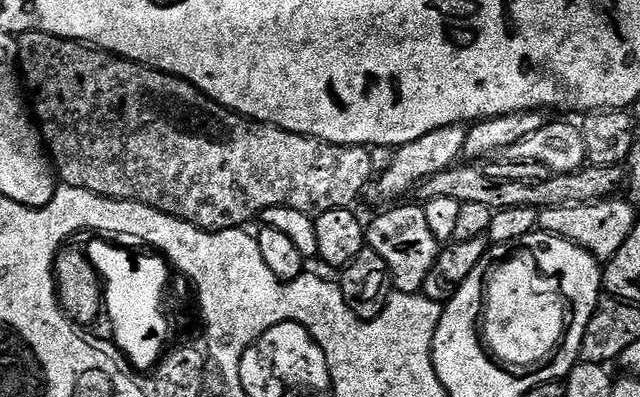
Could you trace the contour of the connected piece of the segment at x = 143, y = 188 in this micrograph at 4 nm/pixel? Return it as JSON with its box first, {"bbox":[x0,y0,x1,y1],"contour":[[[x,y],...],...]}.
{"bbox":[18,33,373,231],"contour":[[[22,33],[19,34],[18,44],[20,46],[20,59],[18,62],[18,72],[22,78],[23,88],[26,90],[27,96],[30,98],[30,109],[34,114],[35,120],[39,122],[38,128],[45,140],[50,143],[50,156],[54,162],[55,172],[58,174],[59,180],[63,182],[69,189],[89,189],[91,193],[97,193],[99,197],[109,197],[115,201],[137,201],[143,205],[154,207],[158,211],[168,214],[169,217],[176,217],[179,221],[185,221],[191,225],[198,226],[199,229],[205,231],[219,231],[221,229],[239,229],[247,226],[247,221],[252,221],[264,214],[267,209],[274,207],[286,207],[294,211],[302,211],[309,215],[319,215],[326,211],[334,211],[335,209],[352,209],[355,201],[359,199],[360,192],[369,185],[373,180],[372,172],[372,155],[367,148],[358,145],[332,145],[329,141],[319,141],[317,137],[303,137],[301,133],[291,133],[285,129],[279,129],[277,125],[270,125],[263,121],[254,121],[246,117],[240,116],[227,109],[224,105],[219,105],[217,101],[211,101],[205,93],[201,93],[199,89],[190,81],[184,80],[183,77],[175,77],[173,73],[165,73],[162,69],[154,69],[151,65],[142,65],[139,61],[127,61],[124,57],[117,57],[114,53],[109,53],[103,49],[98,49],[90,45],[85,45],[78,41],[68,41],[65,37],[55,37],[54,35],[46,35],[45,33]]]}

